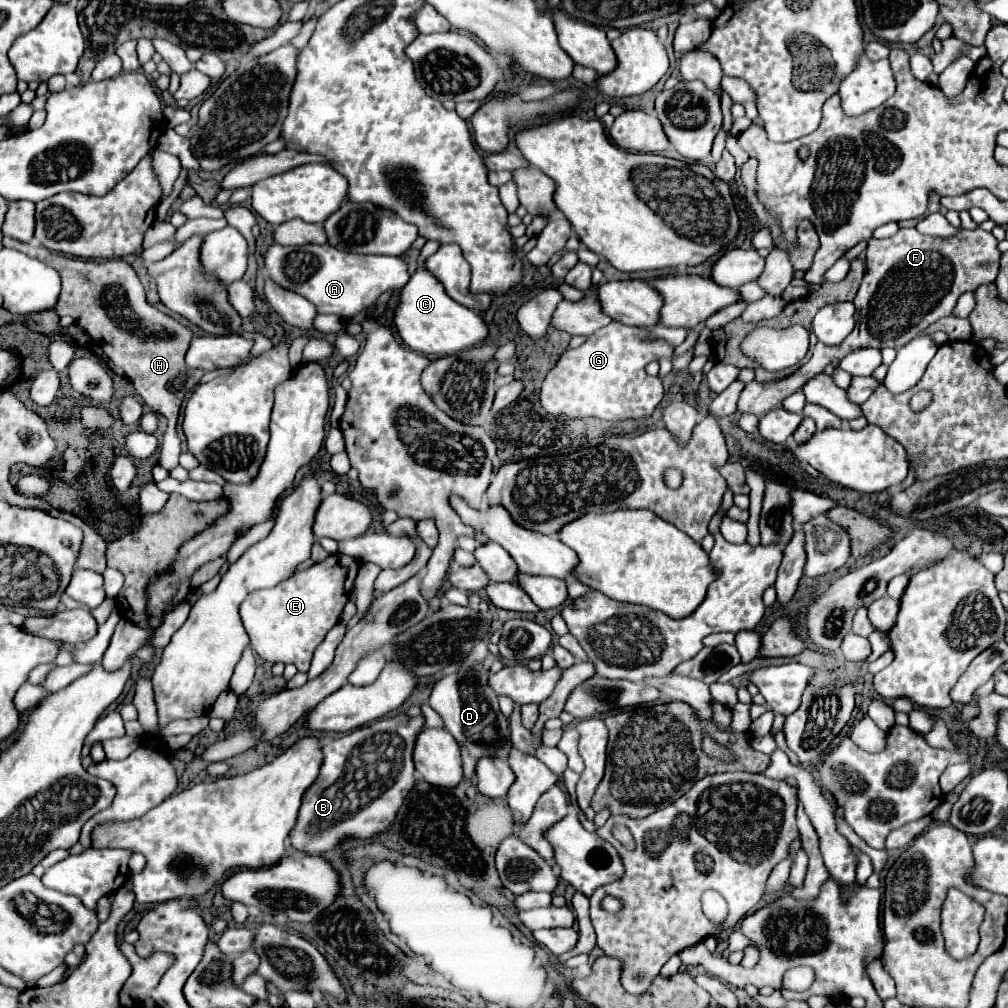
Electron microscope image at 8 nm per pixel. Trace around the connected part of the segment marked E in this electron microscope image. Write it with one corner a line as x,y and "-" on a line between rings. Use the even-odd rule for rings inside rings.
333,554
303,572
295,572
275,588
251,592
243,600
239,614
255,652
267,662
295,664
299,672
307,672
315,648
339,622
341,612
349,602
349,592
353,590
357,572
357,558

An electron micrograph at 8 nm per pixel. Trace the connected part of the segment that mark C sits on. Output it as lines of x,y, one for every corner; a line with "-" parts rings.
427,240
427,244
421,250
421,256
419,256
417,272
411,276
411,280
403,288
399,306
395,310
395,328
397,328
399,336
403,338
403,342
409,348
423,352
427,356
457,354
471,346
483,344
489,336
489,326
483,320
483,316
463,304
457,304
453,298
449,298
447,292
443,290
443,284
425,270
425,266
423,266
425,258
429,254
437,252
439,246
441,244
437,240

